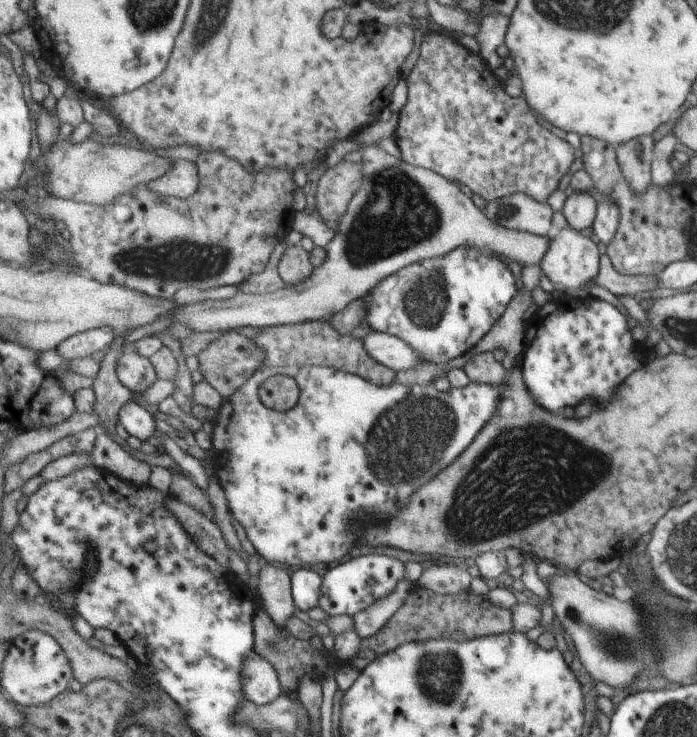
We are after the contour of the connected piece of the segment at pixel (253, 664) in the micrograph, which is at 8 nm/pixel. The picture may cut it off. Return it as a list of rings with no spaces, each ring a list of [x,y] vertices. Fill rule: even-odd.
[[[255,648],[242,667],[244,698],[255,705],[264,706],[279,698],[279,680],[268,661],[256,656]]]

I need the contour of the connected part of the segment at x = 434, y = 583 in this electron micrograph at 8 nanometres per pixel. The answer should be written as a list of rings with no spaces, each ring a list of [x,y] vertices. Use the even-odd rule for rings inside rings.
[[[451,561],[445,565],[431,565],[423,570],[416,584],[438,595],[457,595],[469,590],[471,579],[465,568]]]

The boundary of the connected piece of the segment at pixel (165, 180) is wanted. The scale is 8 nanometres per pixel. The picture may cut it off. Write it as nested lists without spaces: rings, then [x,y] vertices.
[[[173,159],[173,166],[169,168],[169,172],[149,181],[147,188],[161,196],[185,200],[197,190],[198,176],[196,174],[195,162]]]

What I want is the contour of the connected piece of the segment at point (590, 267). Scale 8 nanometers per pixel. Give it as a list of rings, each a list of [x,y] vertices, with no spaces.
[[[567,226],[555,231],[548,239],[547,252],[540,260],[538,267],[542,275],[546,276],[554,287],[579,288],[587,280],[597,276],[597,262],[600,262],[599,252],[597,252],[597,246],[587,236],[581,236],[579,232]]]

